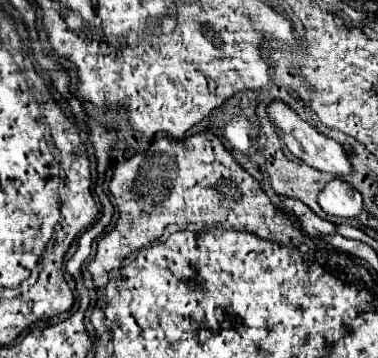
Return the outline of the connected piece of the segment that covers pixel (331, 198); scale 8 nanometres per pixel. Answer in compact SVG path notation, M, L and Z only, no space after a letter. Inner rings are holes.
M332 179L318 195L318 205L328 215L356 217L362 211L362 195L342 179Z

